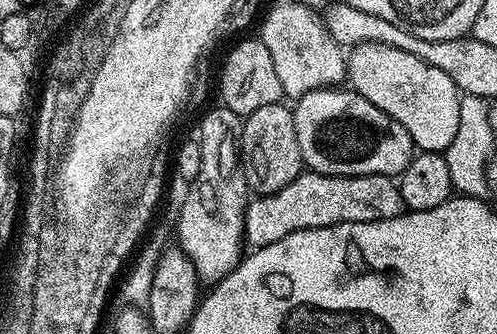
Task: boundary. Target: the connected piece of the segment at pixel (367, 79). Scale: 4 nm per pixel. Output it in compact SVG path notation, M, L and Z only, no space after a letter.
M365 42L350 50L346 80L350 88L369 99L373 107L401 123L401 127L409 131L409 139L416 150L443 153L449 143L453 143L453 135L457 135L457 123L461 119L461 92L440 68L384 43Z

